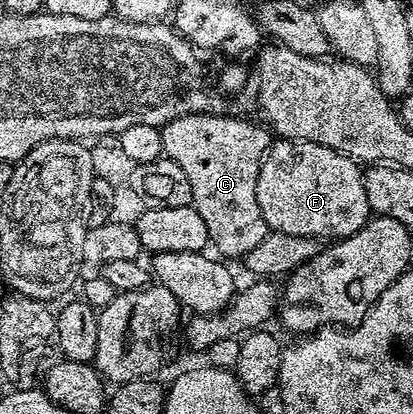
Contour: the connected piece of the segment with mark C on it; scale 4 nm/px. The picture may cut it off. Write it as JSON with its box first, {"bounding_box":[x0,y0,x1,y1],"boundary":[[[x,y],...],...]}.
{"bounding_box":[162,110,273,258],"boundary":[[[206,110],[191,113],[163,126],[162,155],[177,162],[177,166],[185,170],[191,187],[191,204],[205,222],[210,247],[212,249],[215,247],[214,251],[223,258],[228,258],[227,256],[245,258],[249,250],[255,249],[261,238],[265,238],[269,231],[265,214],[261,214],[261,206],[257,206],[257,174],[261,170],[261,162],[268,148],[273,143],[273,136],[262,123],[254,124],[253,121],[242,120],[239,116],[214,116],[212,112]]]}

